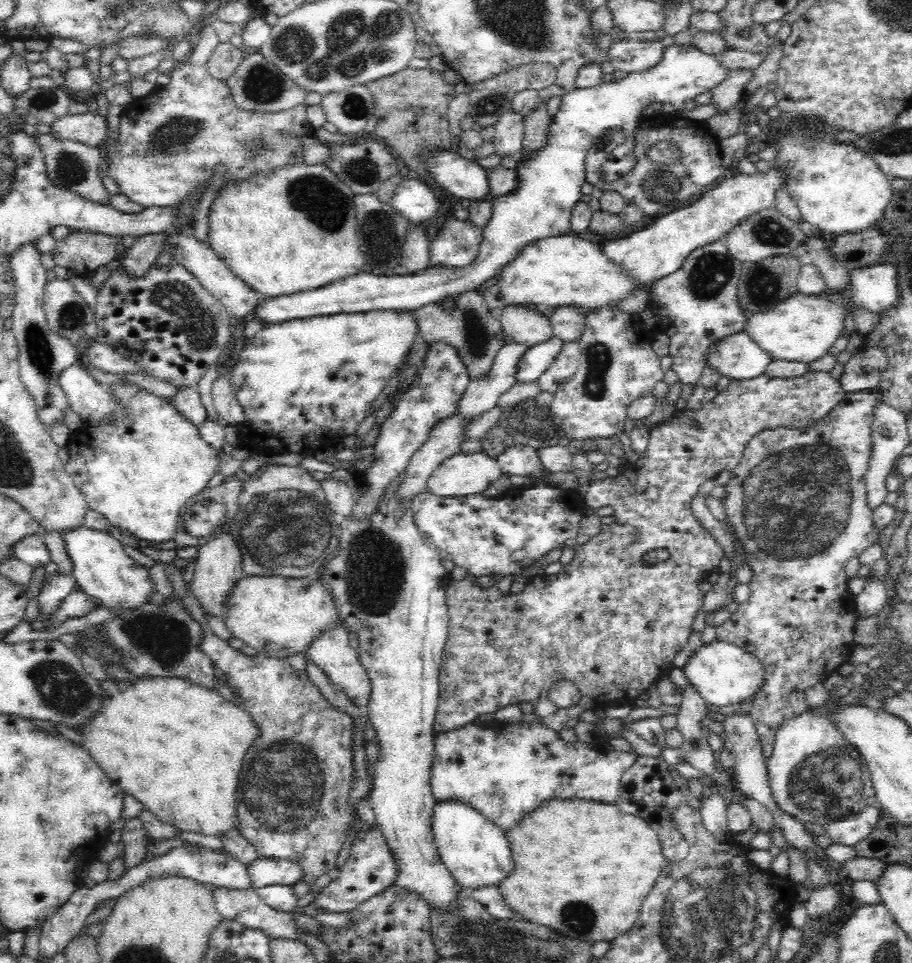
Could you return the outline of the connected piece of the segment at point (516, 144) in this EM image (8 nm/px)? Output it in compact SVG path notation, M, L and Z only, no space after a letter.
M509 111L495 124L495 136L491 144L495 154L504 156L519 156L523 148L523 117Z

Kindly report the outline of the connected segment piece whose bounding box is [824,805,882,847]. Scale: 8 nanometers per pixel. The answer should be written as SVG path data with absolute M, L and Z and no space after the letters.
M879 805L864 807L855 815L825 825L826 835L836 844L853 847L860 839L867 839L879 824Z

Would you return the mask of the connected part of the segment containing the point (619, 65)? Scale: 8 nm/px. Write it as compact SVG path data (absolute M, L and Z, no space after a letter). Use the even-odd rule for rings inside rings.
M624 39L611 46L609 62L615 70L626 74L650 70L661 59L665 46L659 40Z

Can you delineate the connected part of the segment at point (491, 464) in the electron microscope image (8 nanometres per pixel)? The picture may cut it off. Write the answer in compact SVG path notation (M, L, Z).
M479 451L458 452L440 463L426 480L426 490L441 497L481 494L502 474L498 461Z

